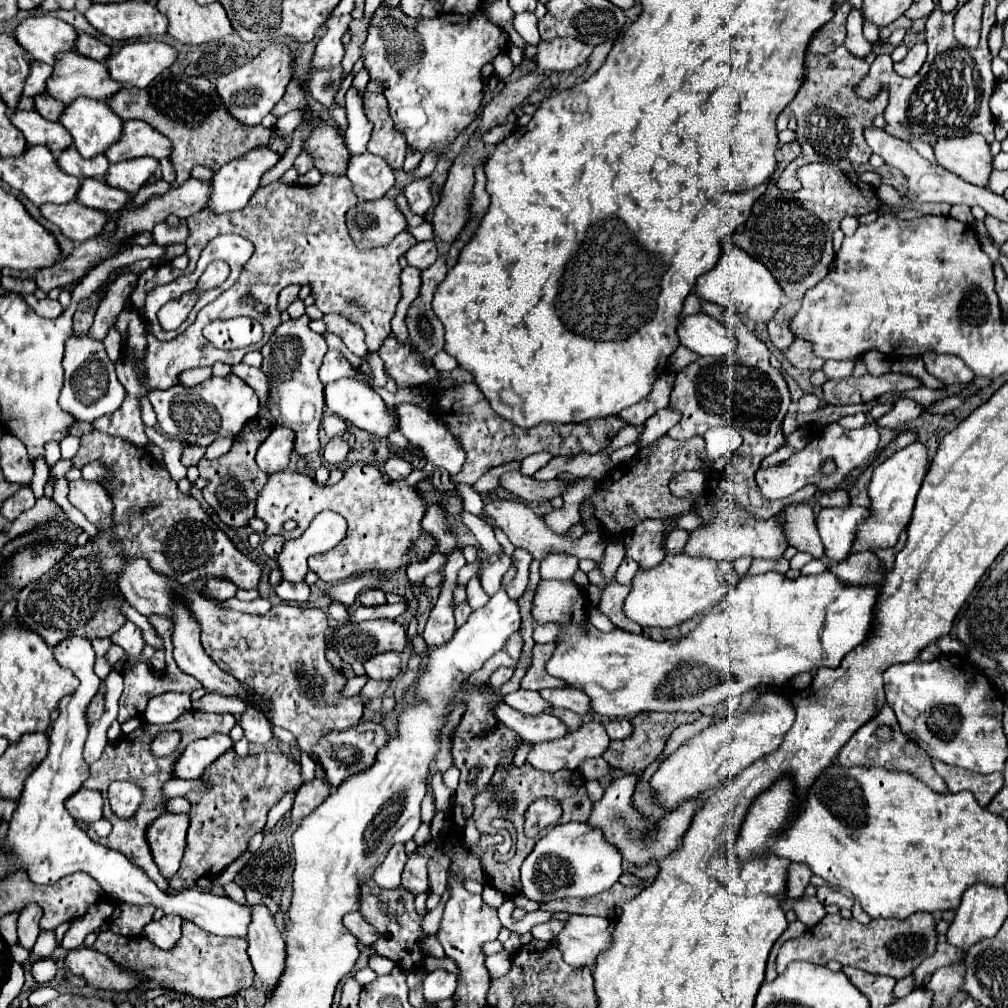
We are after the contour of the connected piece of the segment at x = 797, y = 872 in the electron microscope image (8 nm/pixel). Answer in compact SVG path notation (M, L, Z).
M789 864L787 868L787 898L799 898L803 896L807 884L811 878L811 870L807 866L799 864Z

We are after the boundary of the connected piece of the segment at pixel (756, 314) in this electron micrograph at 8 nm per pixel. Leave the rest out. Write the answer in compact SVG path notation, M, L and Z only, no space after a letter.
M731 242L721 244L721 258L715 264L713 270L703 274L695 284L695 294L701 300L713 302L725 310L743 314L755 322L769 322L781 304L781 290L775 278L771 278L771 272L761 264L755 262L745 250L739 250Z

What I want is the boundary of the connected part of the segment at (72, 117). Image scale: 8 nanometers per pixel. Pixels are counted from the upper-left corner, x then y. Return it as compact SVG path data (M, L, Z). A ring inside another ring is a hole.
M75 98L71 104L67 104L59 116L59 124L71 134L73 146L85 158L103 154L107 146L111 146L111 142L119 140L121 126L123 126L121 118L115 118L115 114L111 114L111 108L103 100L91 100L91 98Z

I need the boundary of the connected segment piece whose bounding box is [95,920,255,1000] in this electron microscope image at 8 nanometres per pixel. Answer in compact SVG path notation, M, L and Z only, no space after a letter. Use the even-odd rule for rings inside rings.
M183 920L183 936L173 950L159 950L143 936L125 938L113 934L111 930L99 932L95 950L109 956L117 966L147 978L157 986L195 996L199 1000L217 1000L223 996L231 996L249 988L255 978L255 972L251 970L251 960L247 958L245 938L223 938L217 934L207 934L187 920Z

